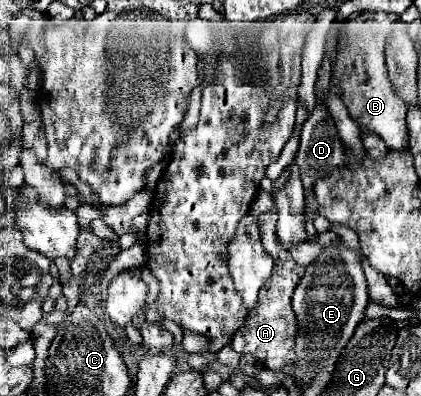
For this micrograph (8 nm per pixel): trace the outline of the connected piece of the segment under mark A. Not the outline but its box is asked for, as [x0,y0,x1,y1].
[231,211,305,372]

